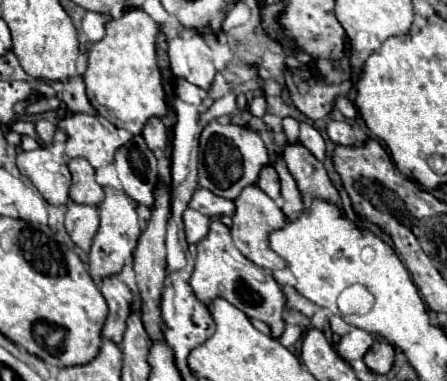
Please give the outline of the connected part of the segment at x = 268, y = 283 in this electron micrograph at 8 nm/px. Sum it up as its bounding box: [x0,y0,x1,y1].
[189,220,285,338]

